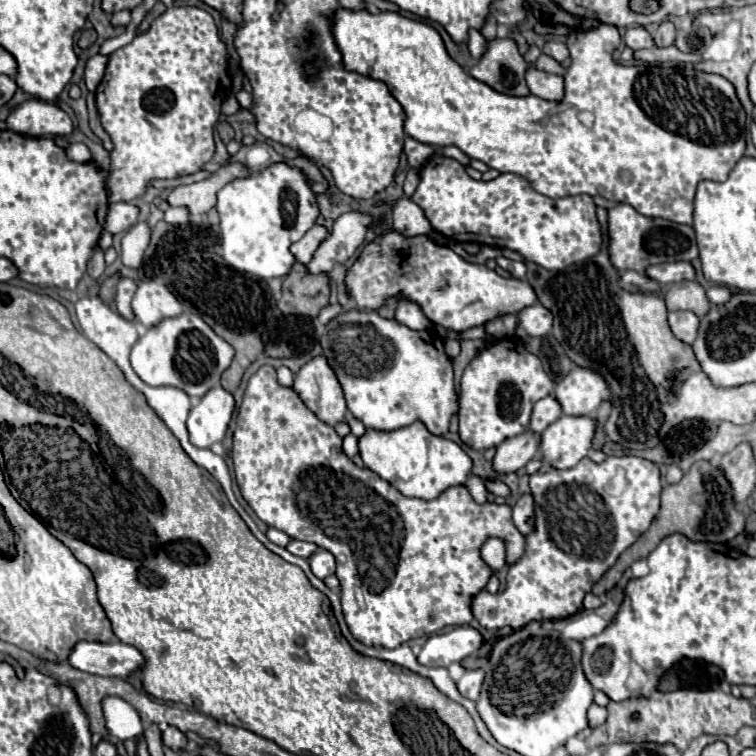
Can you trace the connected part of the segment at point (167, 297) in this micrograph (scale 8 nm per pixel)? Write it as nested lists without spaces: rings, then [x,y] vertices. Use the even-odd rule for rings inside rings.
[[[141,281],[141,287],[137,287],[133,297],[133,311],[137,323],[143,327],[153,327],[165,317],[181,315],[183,307],[163,283]]]

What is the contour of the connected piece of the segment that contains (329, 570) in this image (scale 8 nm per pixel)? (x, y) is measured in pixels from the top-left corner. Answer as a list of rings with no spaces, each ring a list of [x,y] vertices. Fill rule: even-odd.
[[[317,549],[317,553],[313,553],[313,557],[309,557],[309,565],[317,579],[325,579],[327,575],[335,573],[335,559],[325,549]]]

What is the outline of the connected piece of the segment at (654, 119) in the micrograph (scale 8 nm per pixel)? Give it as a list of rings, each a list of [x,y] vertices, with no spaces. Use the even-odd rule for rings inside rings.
[[[339,7],[333,13],[331,19],[331,33],[333,39],[341,51],[343,57],[343,65],[347,71],[355,71],[359,75],[383,81],[387,87],[391,87],[391,95],[401,103],[403,111],[405,111],[405,131],[409,137],[433,145],[433,147],[445,147],[445,145],[455,145],[459,147],[465,155],[469,155],[471,159],[479,159],[483,163],[487,163],[491,169],[497,169],[501,173],[515,173],[525,177],[531,187],[535,191],[539,191],[541,195],[547,197],[569,197],[569,195],[599,195],[617,203],[627,203],[631,207],[635,207],[641,215],[645,217],[661,217],[673,223],[683,223],[683,225],[693,225],[693,199],[695,199],[695,189],[699,181],[725,181],[725,177],[729,177],[729,173],[733,171],[733,167],[737,165],[737,161],[743,157],[745,153],[745,135],[743,135],[743,127],[745,127],[745,111],[735,95],[735,87],[723,79],[721,75],[709,75],[703,71],[697,71],[693,67],[669,67],[669,65],[633,65],[633,67],[623,67],[619,63],[613,61],[613,51],[617,49],[617,41],[619,41],[619,31],[613,25],[605,25],[601,23],[595,29],[589,31],[571,31],[566,41],[567,49],[575,49],[575,53],[571,53],[571,65],[567,69],[567,89],[565,89],[565,97],[563,101],[555,103],[555,101],[545,101],[539,99],[535,95],[527,95],[527,97],[509,97],[503,93],[493,91],[489,85],[473,79],[469,73],[465,73],[445,51],[443,39],[441,35],[427,23],[421,21],[413,21],[409,17],[403,17],[399,13],[393,11],[381,11],[381,13],[369,13],[365,9],[361,11],[351,11],[351,9],[343,9]],[[581,113],[591,113],[593,115],[593,123],[591,125],[583,125],[581,123]]]

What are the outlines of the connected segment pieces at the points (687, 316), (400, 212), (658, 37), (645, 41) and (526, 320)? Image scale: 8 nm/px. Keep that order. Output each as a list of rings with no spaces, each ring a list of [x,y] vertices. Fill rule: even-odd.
[[[671,311],[669,327],[679,341],[685,341],[687,345],[691,345],[695,341],[697,329],[699,329],[699,317],[691,311]]]
[[[401,197],[391,205],[393,213],[393,227],[407,237],[413,235],[427,235],[431,231],[431,225],[423,213],[423,209],[413,203],[409,197]]]
[[[663,21],[659,25],[659,29],[655,31],[653,35],[655,39],[655,45],[657,47],[669,47],[669,45],[675,45],[675,27],[671,21]]]
[[[631,27],[631,29],[627,29],[623,41],[633,51],[637,51],[637,49],[651,49],[653,47],[653,39],[651,39],[651,35],[647,33],[645,27]]]
[[[539,303],[521,309],[521,313],[517,313],[517,317],[519,317],[519,323],[517,323],[519,335],[539,337],[539,335],[545,335],[545,333],[551,331],[553,315],[549,313],[549,309],[545,309]]]

